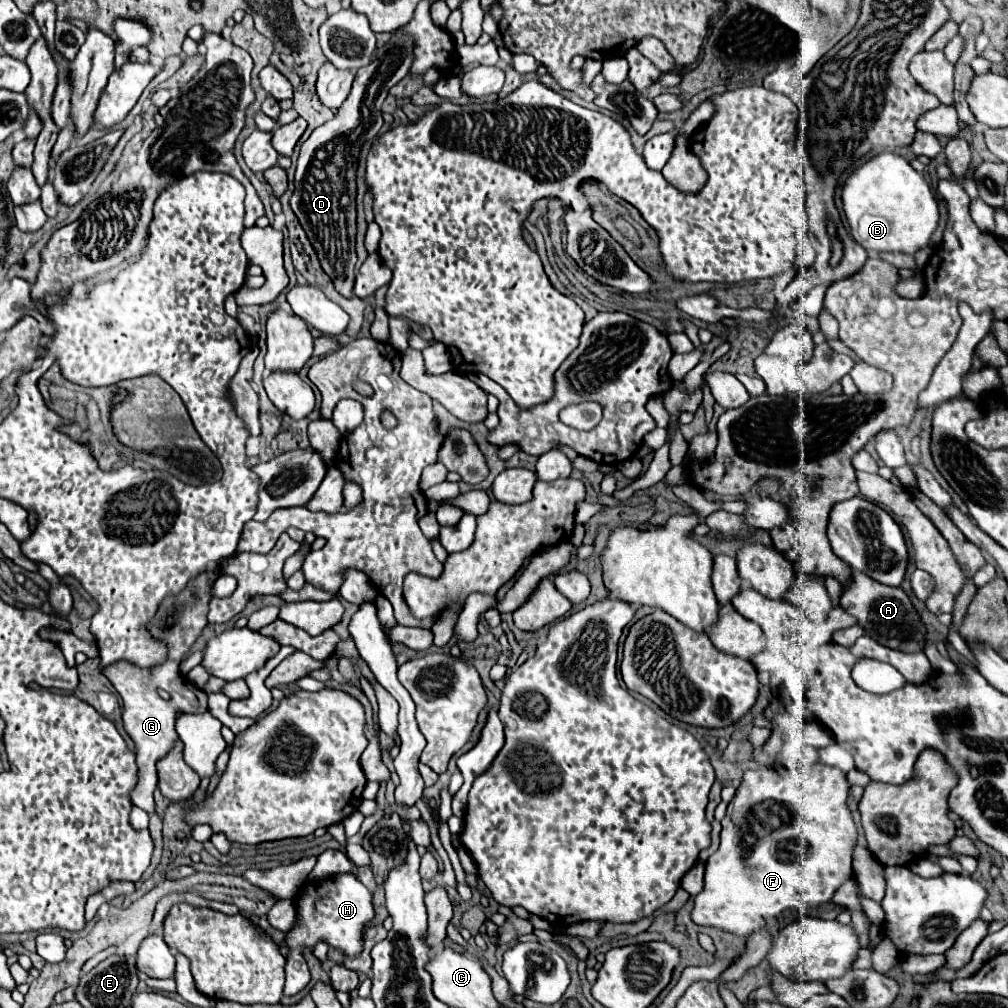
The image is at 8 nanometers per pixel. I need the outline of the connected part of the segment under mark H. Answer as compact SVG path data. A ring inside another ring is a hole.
M340 873L312 883L316 887L314 895L308 895L306 885L296 897L296 921L290 931L286 931L286 987L284 995L294 995L304 989L310 981L310 973L304 959L304 949L314 949L316 943L324 941L326 945L342 951L346 957L358 957L364 949L364 931L366 925L374 919L372 893L362 885L354 873Z

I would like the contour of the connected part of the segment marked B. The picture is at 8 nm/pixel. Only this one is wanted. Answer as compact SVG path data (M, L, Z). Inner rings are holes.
M882 151L880 155L866 161L862 167L858 167L848 177L848 181L842 189L842 203L844 203L844 213L850 223L850 233L852 233L854 241L872 253L890 251L890 253L916 255L922 247L930 245L930 239L932 239L934 231L938 229L938 221L940 221L938 203L936 203L928 183L924 181L924 177L920 173L916 173L906 159L902 159L900 155L894 155L890 151Z

